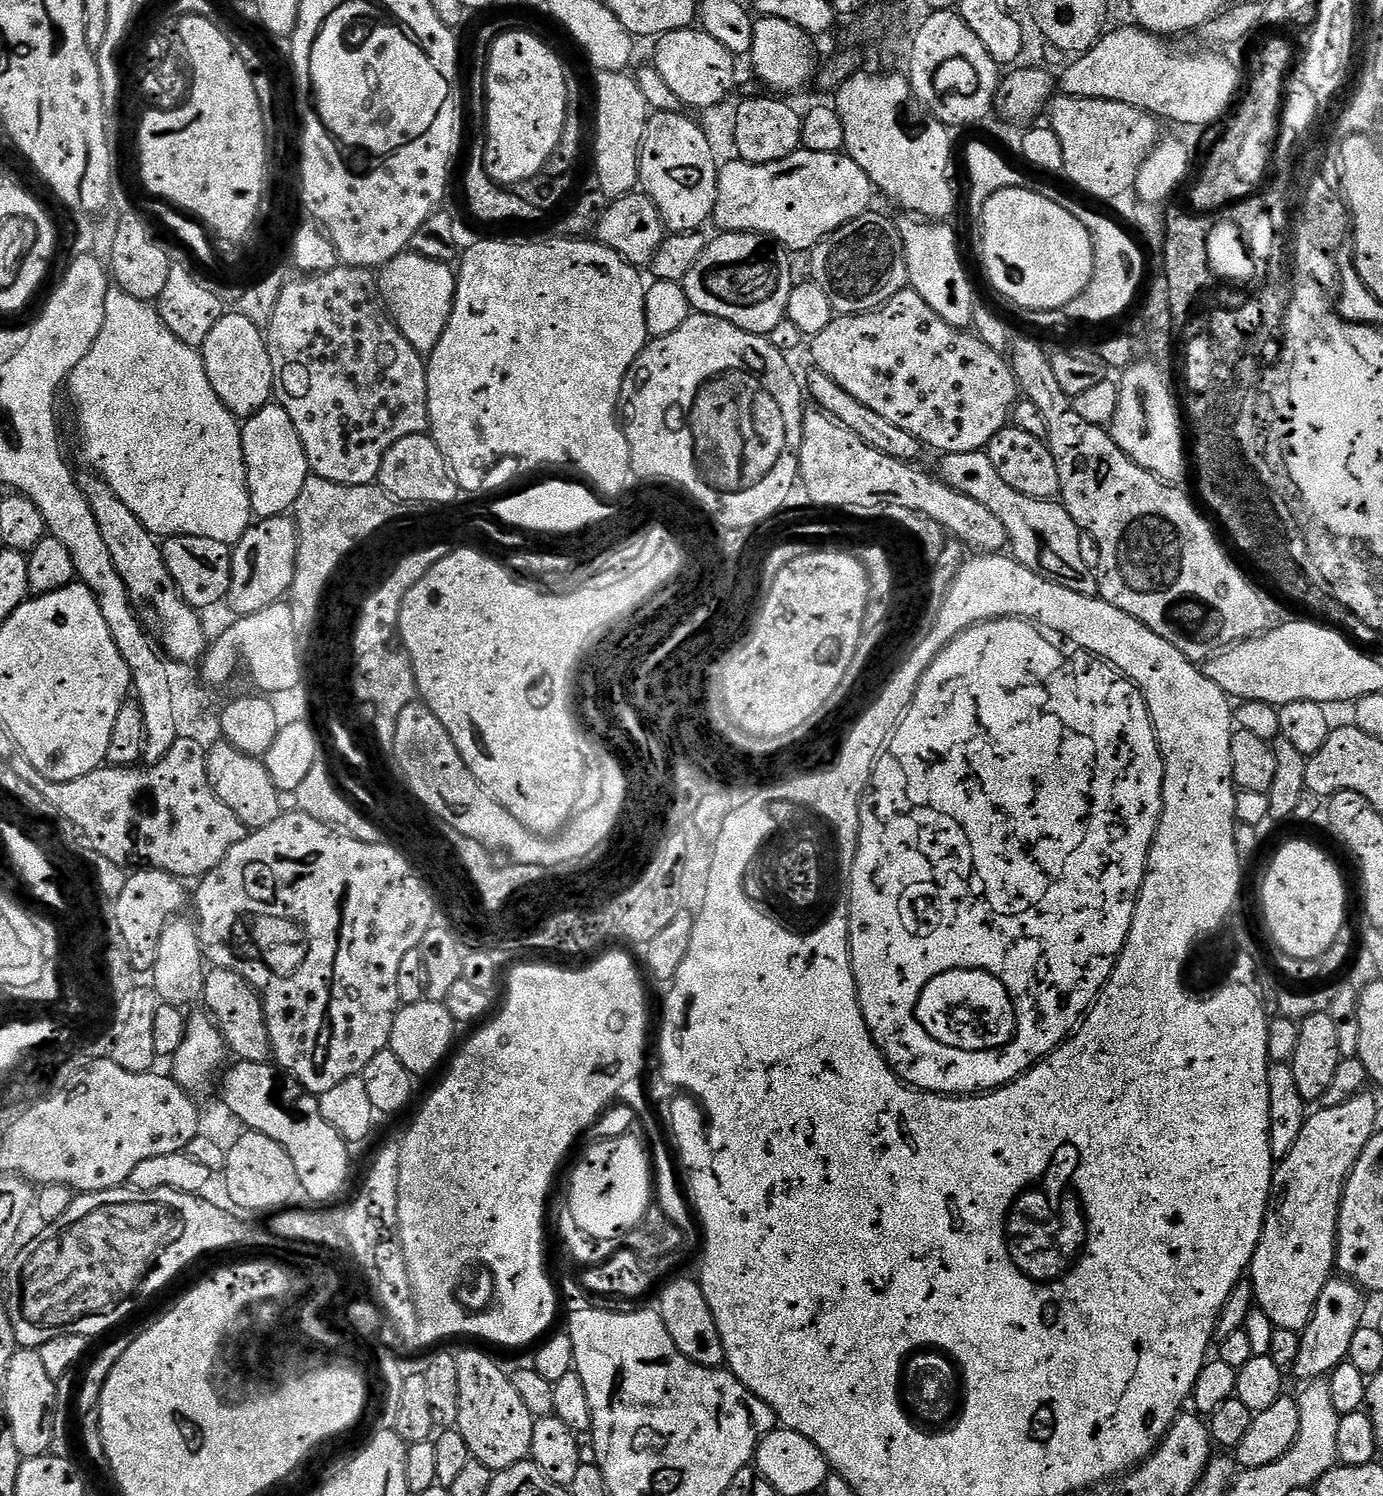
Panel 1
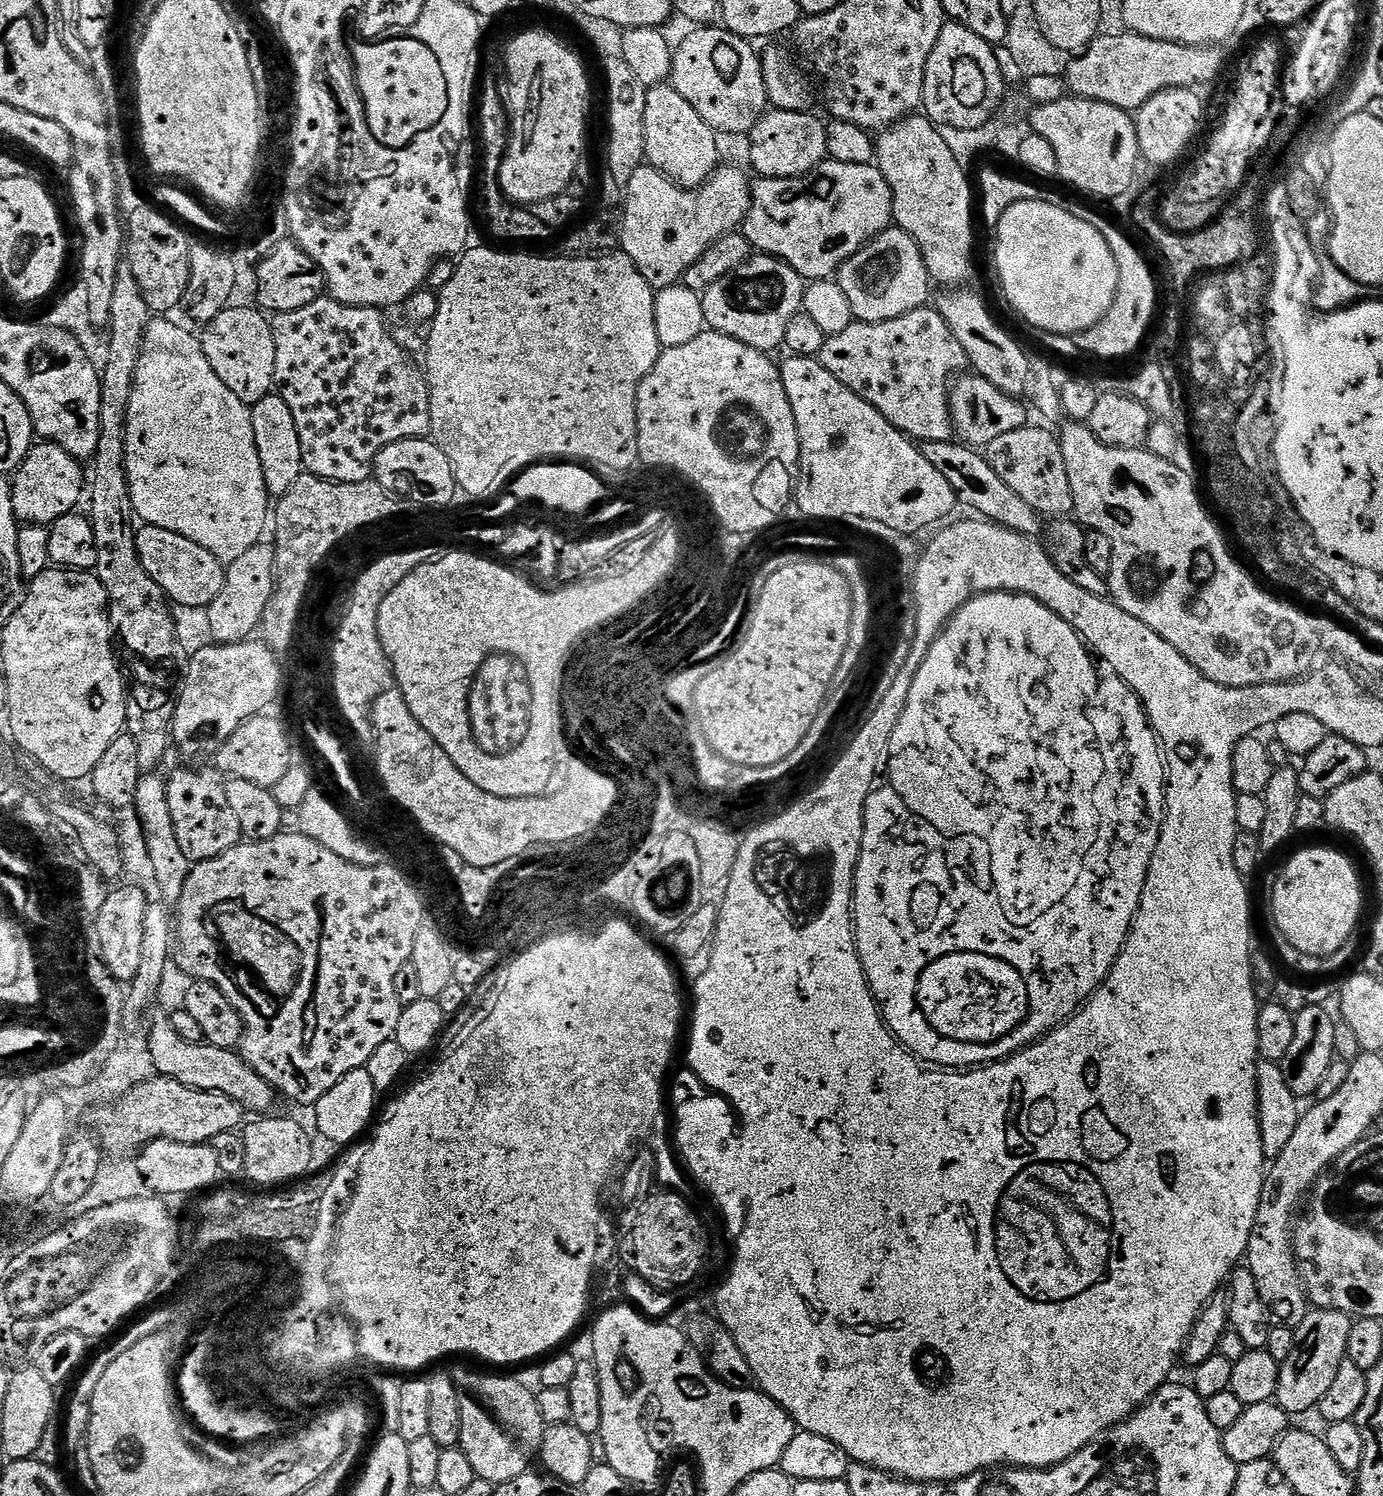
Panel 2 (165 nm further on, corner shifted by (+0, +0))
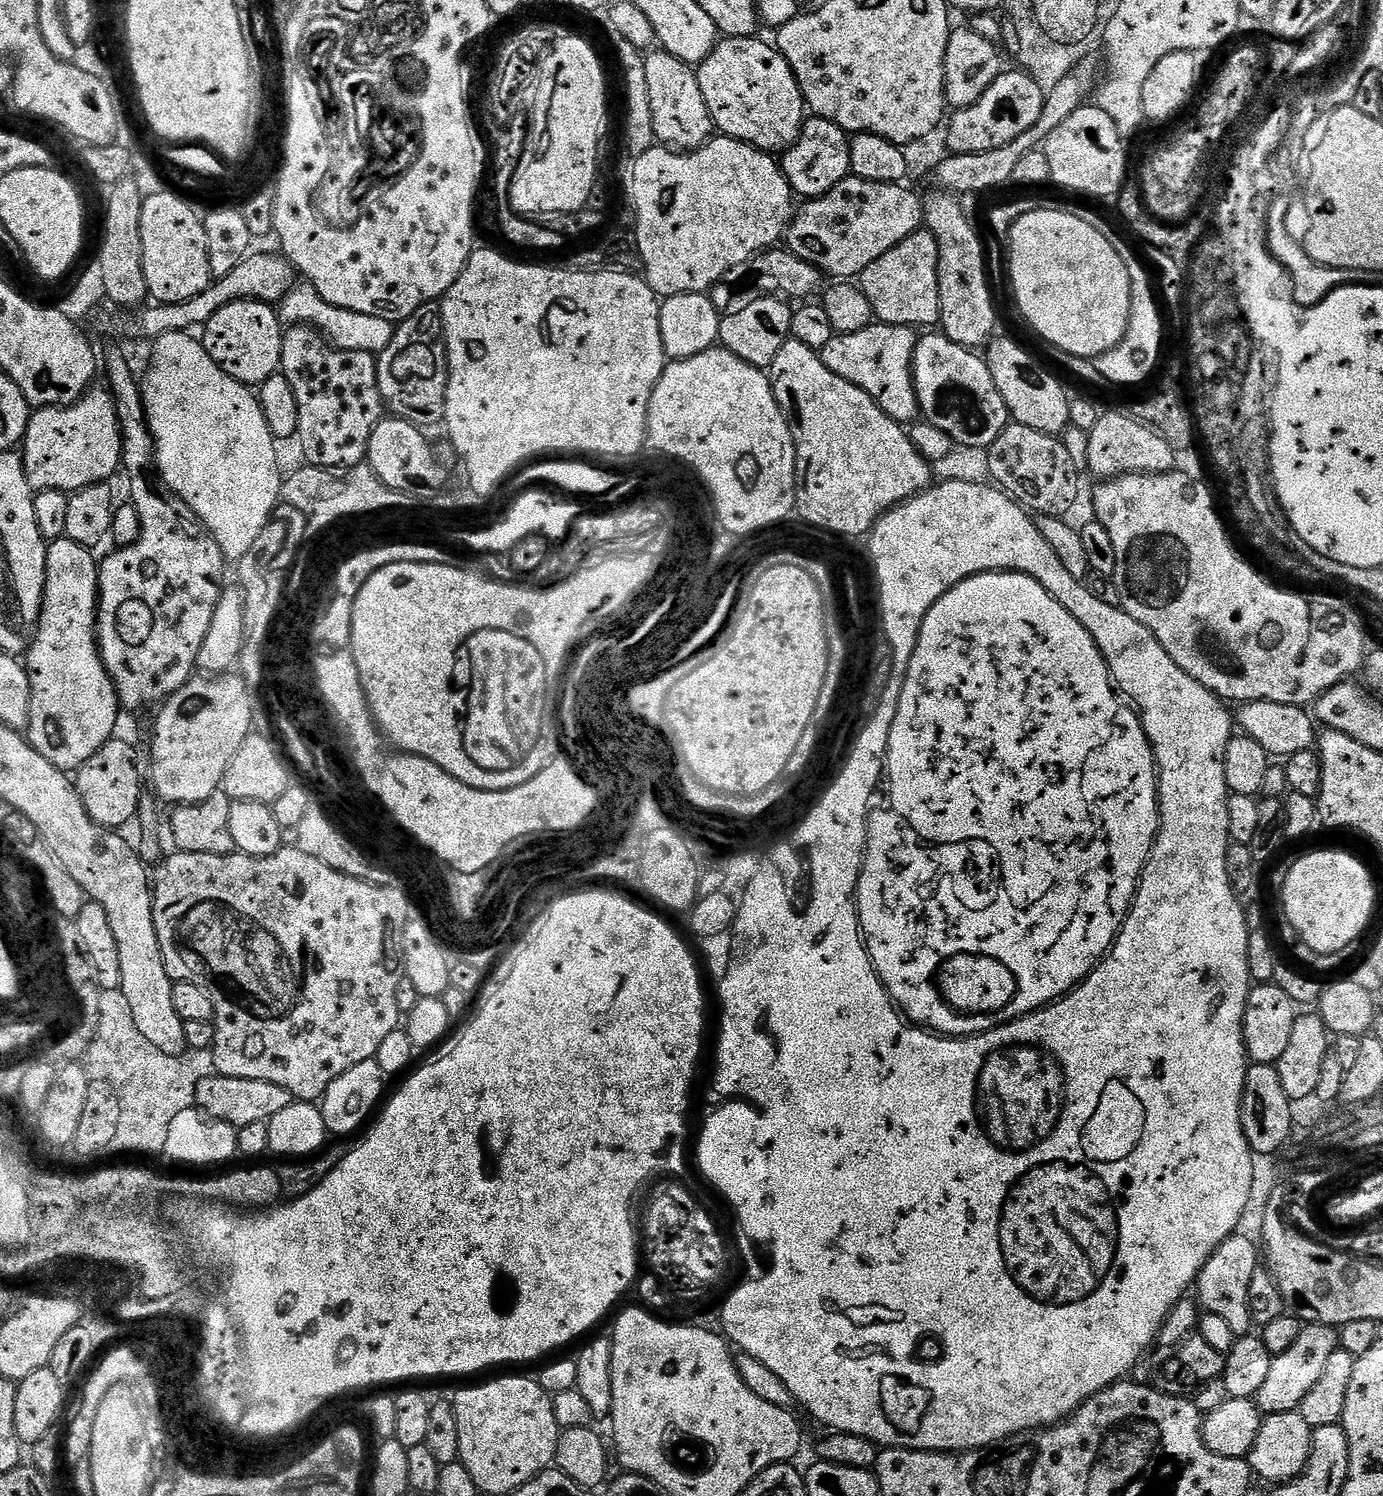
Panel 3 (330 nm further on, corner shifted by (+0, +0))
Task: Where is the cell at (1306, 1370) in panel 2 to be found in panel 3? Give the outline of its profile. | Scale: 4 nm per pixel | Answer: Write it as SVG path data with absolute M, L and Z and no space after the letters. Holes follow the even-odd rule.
M1304 1324L1294 1341L1294 1346L1290 1346L1286 1354L1278 1354L1272 1358L1270 1374L1262 1385L1262 1390L1258 1390L1254 1398L1261 1413L1273 1416L1297 1411L1302 1398L1306 1398L1306 1394L1310 1394L1312 1387L1318 1383L1318 1378L1322 1378L1322 1370L1326 1370L1330 1354L1334 1354L1338 1347L1340 1337L1337 1329L1330 1327L1329 1324Z

